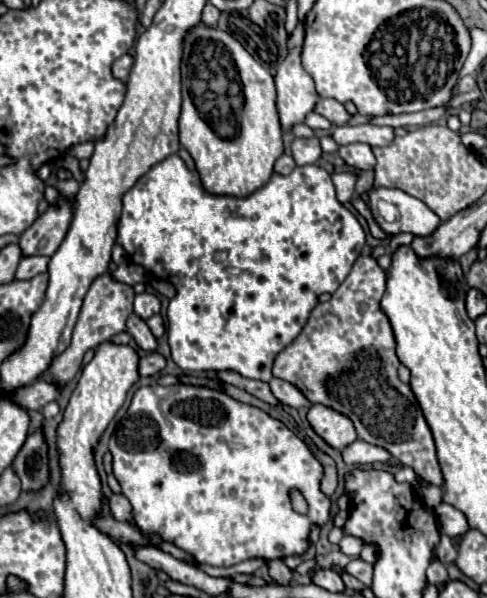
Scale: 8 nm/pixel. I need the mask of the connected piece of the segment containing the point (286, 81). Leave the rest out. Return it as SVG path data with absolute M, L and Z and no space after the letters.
M296 26L294 34L288 40L288 56L276 70L276 90L278 90L278 116L282 130L288 132L292 126L302 124L306 114L310 114L318 102L314 90L314 80L300 64L300 50L304 42L304 28Z

